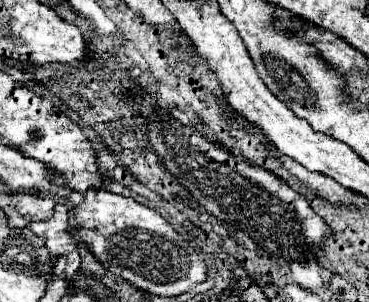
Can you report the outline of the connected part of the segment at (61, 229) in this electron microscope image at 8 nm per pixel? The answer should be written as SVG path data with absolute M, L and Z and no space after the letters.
M57 204L54 215L49 219L32 222L29 229L34 233L34 227L37 227L41 237L46 243L46 249L50 255L60 257L64 255L68 259L66 265L66 277L68 281L80 267L80 257L78 257L77 241L70 234L69 208L65 204Z

